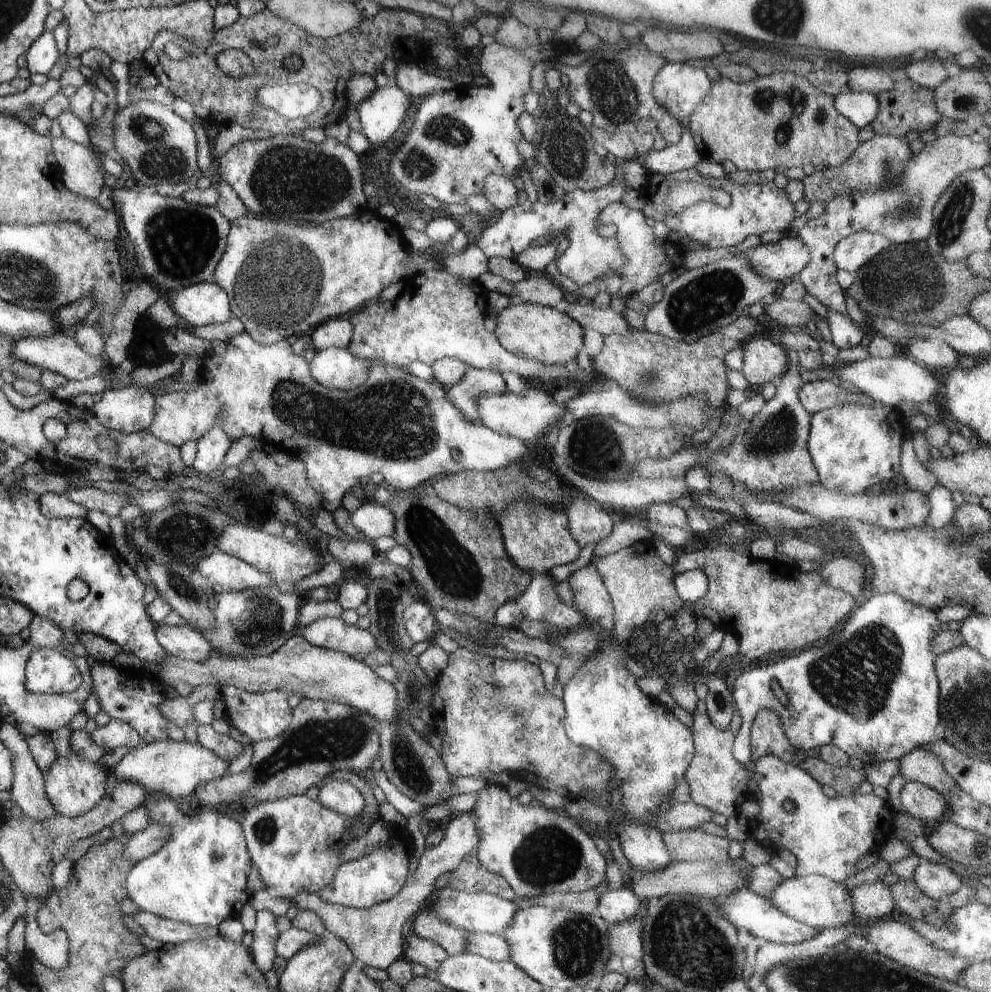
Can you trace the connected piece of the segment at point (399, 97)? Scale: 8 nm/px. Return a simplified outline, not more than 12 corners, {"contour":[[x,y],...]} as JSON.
{"contour":[[389,82],[357,106],[361,134],[383,144],[409,94]]}

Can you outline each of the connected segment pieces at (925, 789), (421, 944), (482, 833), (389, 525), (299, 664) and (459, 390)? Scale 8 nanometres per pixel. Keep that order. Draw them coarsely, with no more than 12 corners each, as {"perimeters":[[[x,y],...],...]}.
{"perimeters":[[[921,782],[899,792],[903,812],[921,822],[937,822],[947,800]],[[413,932],[403,946],[403,958],[437,970],[449,952]],[[485,784],[473,852],[515,898],[587,892],[605,858],[563,812]],[[361,504],[351,524],[369,542],[393,536],[395,516],[387,506]],[[291,634],[269,656],[163,654],[109,664],[165,686],[235,686],[341,702],[379,724],[401,720],[393,684],[363,660]],[[467,368],[445,402],[479,424],[477,398],[505,392],[499,372]]]}

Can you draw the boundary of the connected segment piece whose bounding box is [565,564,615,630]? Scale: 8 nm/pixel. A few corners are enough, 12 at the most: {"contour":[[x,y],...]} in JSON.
{"contour":[[593,564],[565,582],[593,626],[615,626],[611,598]]}

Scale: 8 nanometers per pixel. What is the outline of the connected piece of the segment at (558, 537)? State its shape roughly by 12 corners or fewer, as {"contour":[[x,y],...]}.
{"contour":[[511,502],[497,526],[531,576],[575,562],[567,514]]}

